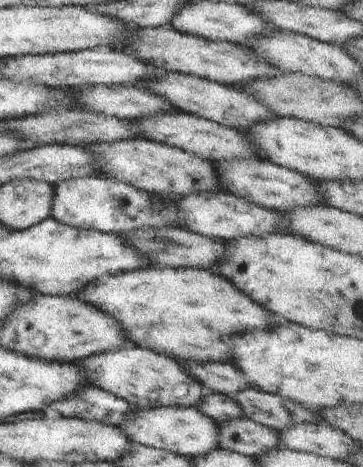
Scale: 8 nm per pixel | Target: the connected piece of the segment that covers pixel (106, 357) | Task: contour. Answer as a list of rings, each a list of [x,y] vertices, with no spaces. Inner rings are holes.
[[[129,341],[119,349],[111,348],[83,358],[76,365],[91,385],[127,400],[135,410],[175,406],[195,408],[197,402],[210,391],[195,381],[176,359],[135,346]]]

